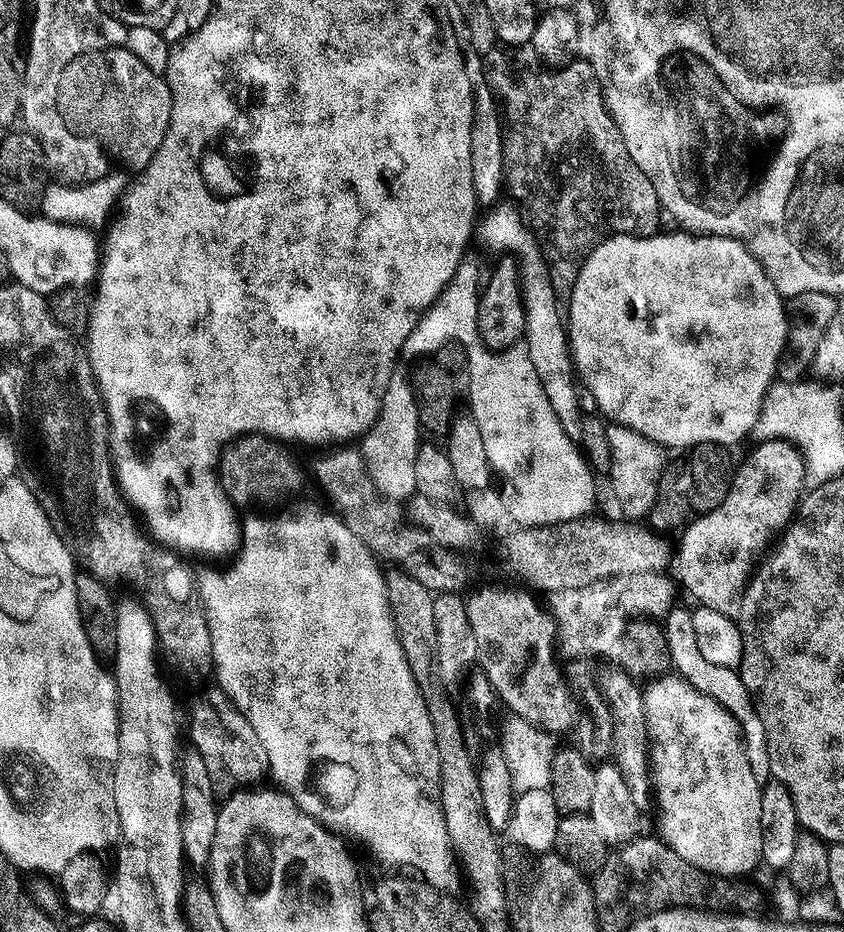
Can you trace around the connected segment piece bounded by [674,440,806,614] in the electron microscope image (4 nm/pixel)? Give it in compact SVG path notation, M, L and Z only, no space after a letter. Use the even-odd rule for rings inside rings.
M762 440L755 446L757 448L741 462L740 469L731 473L726 498L722 498L714 510L697 515L697 520L681 534L680 545L677 543L674 548L674 576L679 587L683 591L685 588L697 600L695 603L699 607L725 614L735 613L739 609L740 598L754 571L752 559L756 555L759 557L773 543L777 533L791 521L806 488L804 459L793 444L788 440Z

